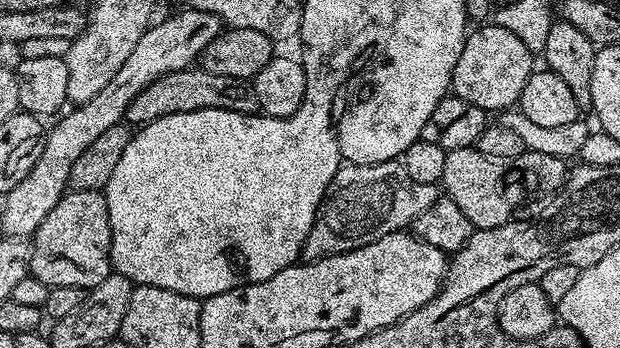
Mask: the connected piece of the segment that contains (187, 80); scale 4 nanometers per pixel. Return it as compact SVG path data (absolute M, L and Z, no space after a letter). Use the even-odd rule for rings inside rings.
M193 66L159 76L128 107L127 123L143 126L160 116L186 114L194 110L234 110L238 114L260 112L258 94L251 82L242 78L226 78L226 74L210 74L205 68Z

